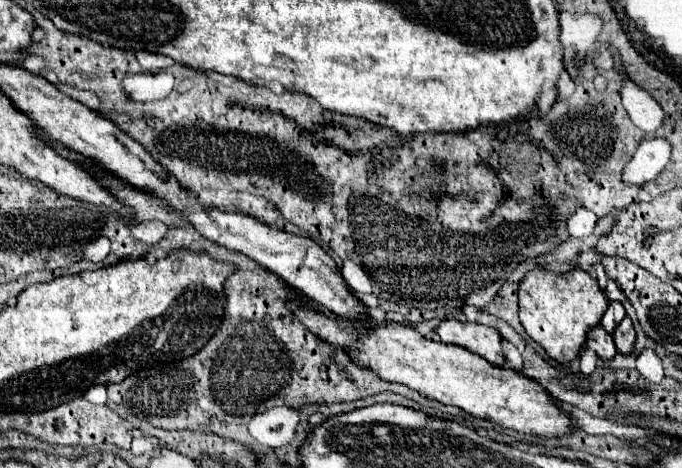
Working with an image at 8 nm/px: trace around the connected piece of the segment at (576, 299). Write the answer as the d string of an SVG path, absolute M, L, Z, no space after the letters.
M536 268L528 272L520 284L518 306L526 334L538 342L552 360L572 362L582 352L588 330L600 324L600 318L608 308L608 300L600 290L598 280L584 270L554 274L544 268Z

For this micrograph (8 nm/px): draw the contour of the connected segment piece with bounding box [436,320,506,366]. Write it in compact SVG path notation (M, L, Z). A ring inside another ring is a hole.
M446 320L436 328L436 334L446 344L462 346L482 358L486 358L492 364L504 366L506 356L502 350L502 334L496 328L482 326L476 322L458 322L458 320Z

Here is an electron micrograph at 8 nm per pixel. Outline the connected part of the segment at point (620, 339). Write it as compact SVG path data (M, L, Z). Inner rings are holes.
M626 316L626 320L622 320L622 324L618 324L612 338L614 338L614 344L620 354L632 354L634 344L636 344L636 332L634 332L632 320L628 316Z

